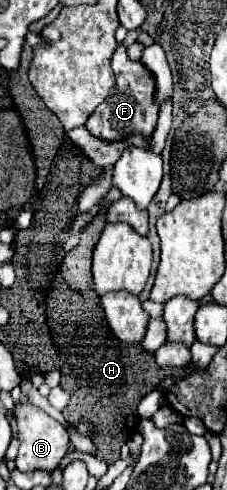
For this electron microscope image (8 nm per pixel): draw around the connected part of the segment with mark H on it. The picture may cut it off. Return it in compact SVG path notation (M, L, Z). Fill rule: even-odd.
M105 211L99 213L87 231L81 235L81 243L67 253L65 265L49 269L49 279L43 275L39 285L43 291L37 299L43 299L43 311L47 313L47 327L59 351L61 389L71 393L71 403L63 409L63 417L71 425L89 421L93 425L91 441L97 449L95 457L107 465L121 457L121 447L135 433L139 421L137 405L153 389L157 389L169 375L185 375L179 369L163 369L155 363L153 355L147 355L139 345L119 343L105 321L101 301L93 291L91 277L91 253L105 227Z

